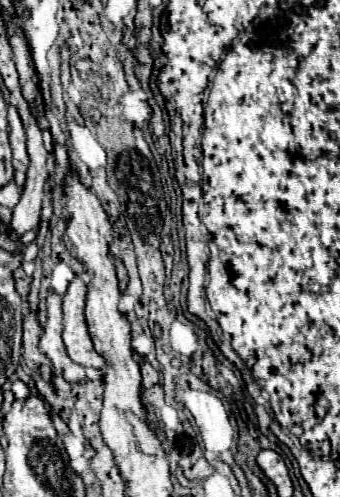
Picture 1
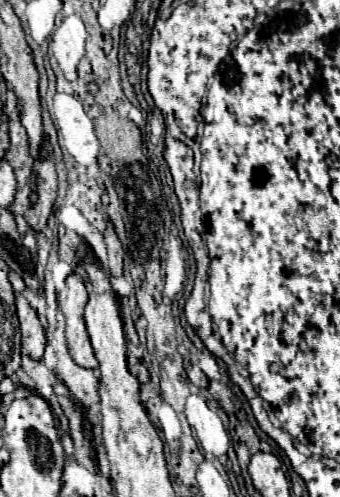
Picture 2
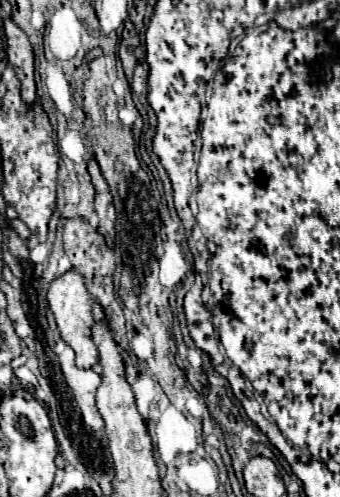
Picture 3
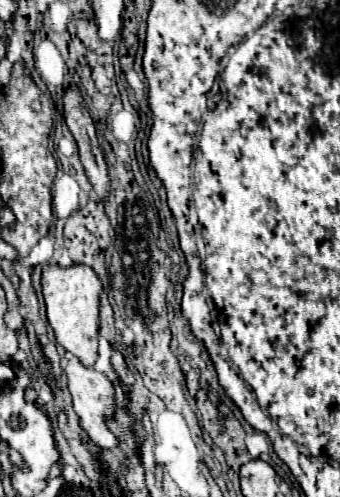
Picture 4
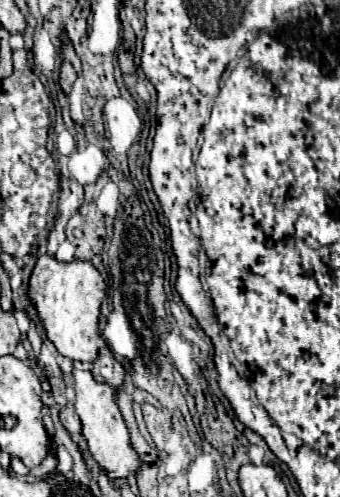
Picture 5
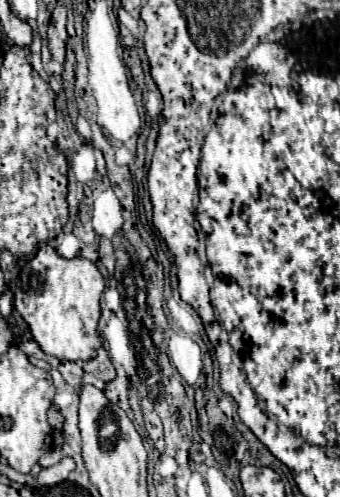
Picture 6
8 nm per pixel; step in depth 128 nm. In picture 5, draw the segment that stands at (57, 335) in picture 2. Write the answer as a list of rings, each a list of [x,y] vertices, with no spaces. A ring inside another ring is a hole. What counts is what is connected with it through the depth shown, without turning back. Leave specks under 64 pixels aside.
[[[74,368],[74,386],[76,386],[76,414],[82,420],[82,432],[88,442],[90,458],[94,464],[100,464],[108,472],[108,476],[124,476],[136,472],[140,466],[140,458],[130,444],[130,434],[124,424],[124,418],[116,404],[116,390],[106,382],[96,382],[90,370]]]

